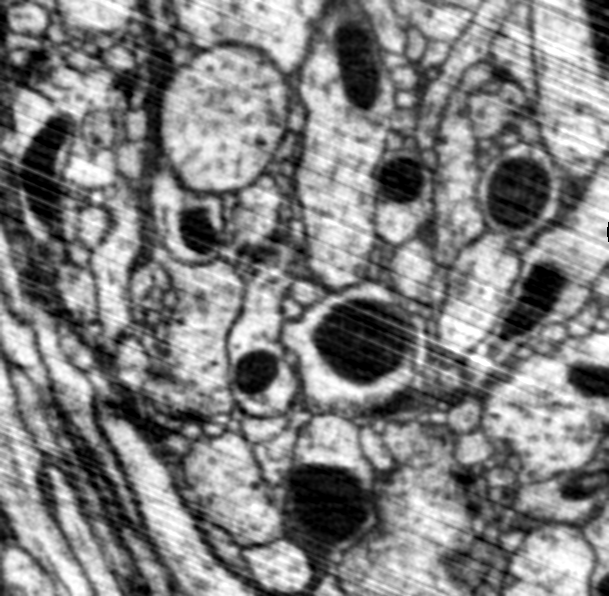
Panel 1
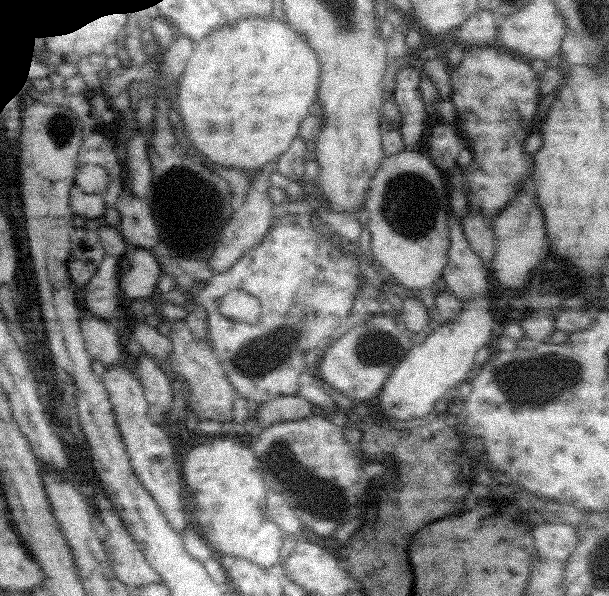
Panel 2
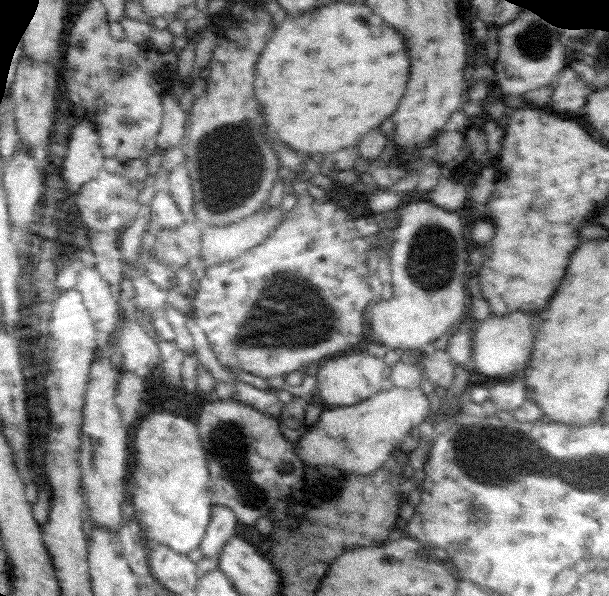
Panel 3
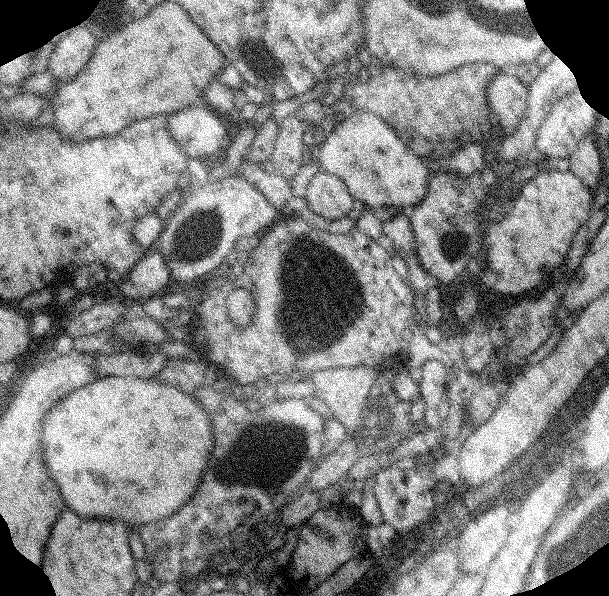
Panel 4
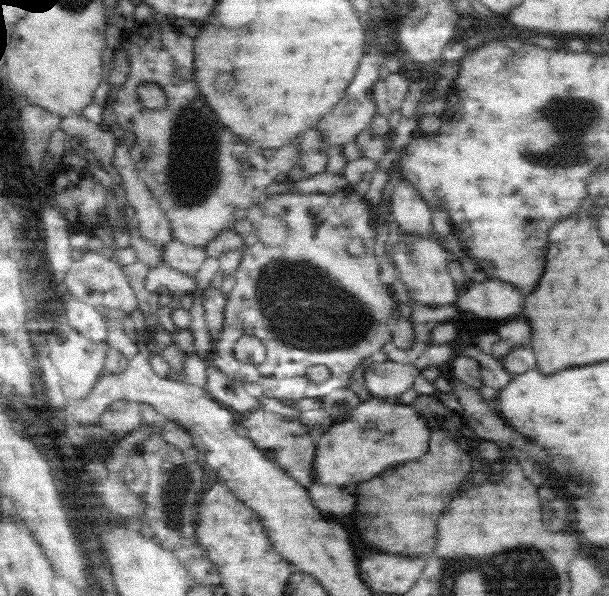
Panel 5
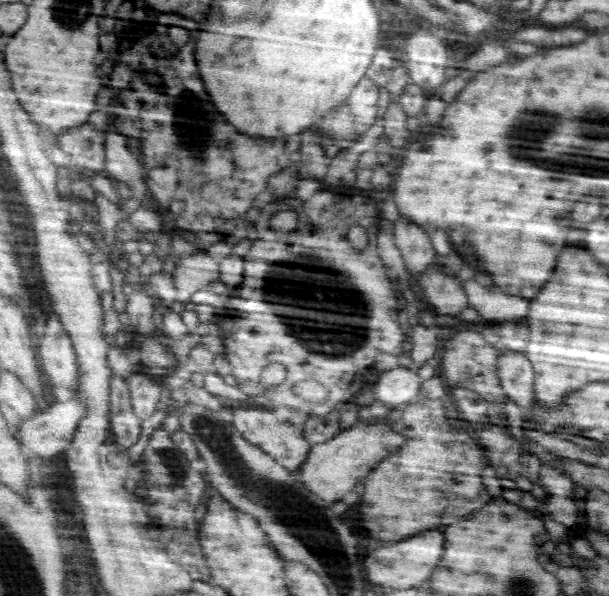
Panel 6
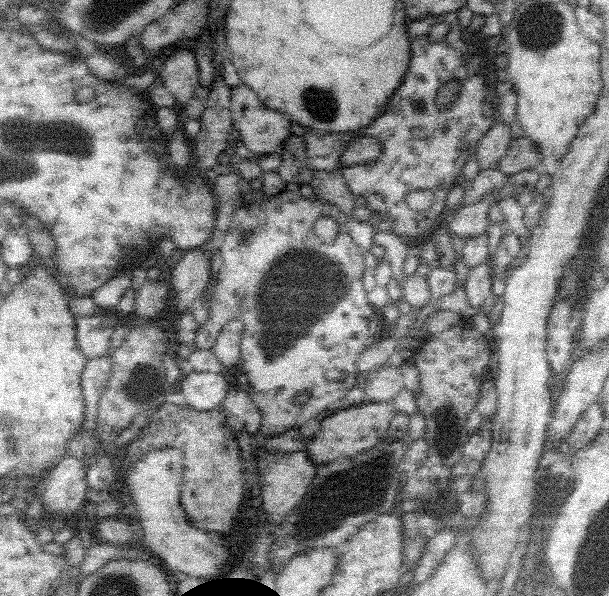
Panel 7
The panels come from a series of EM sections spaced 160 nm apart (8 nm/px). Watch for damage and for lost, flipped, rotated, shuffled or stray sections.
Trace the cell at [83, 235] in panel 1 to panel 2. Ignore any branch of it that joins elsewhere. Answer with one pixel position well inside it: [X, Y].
[137, 225]

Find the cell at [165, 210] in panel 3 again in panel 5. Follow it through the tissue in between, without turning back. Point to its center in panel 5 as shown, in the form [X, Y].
[153, 227]

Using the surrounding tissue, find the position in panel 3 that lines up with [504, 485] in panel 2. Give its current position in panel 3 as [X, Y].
[433, 539]

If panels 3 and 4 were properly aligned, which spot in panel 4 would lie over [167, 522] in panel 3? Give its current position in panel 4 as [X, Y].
[554, 216]

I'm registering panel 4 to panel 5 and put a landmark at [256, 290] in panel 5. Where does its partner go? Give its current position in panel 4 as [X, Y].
[323, 344]

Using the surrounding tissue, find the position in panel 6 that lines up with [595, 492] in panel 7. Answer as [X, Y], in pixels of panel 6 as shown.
[13, 492]

